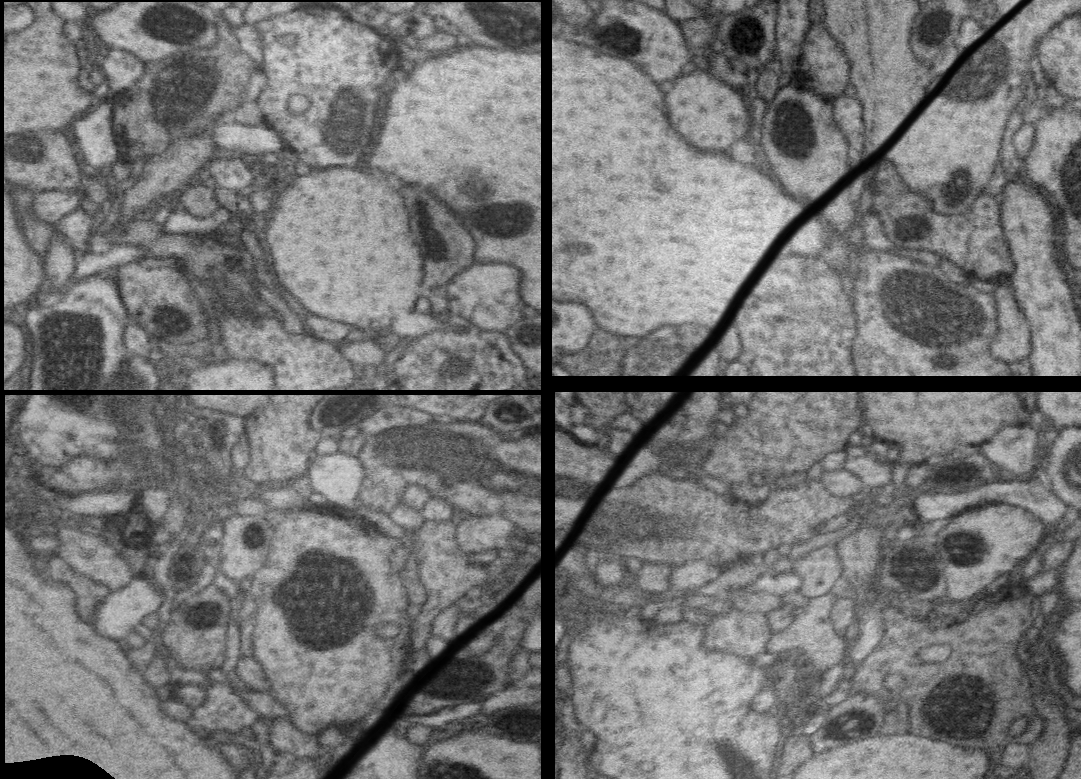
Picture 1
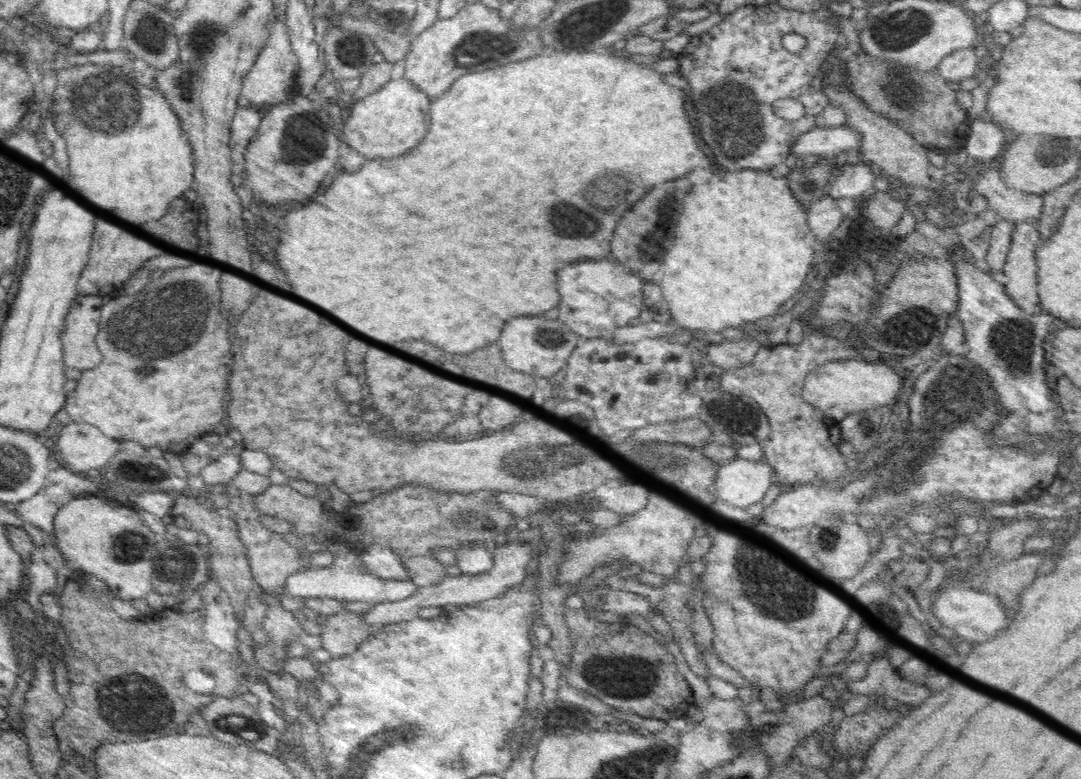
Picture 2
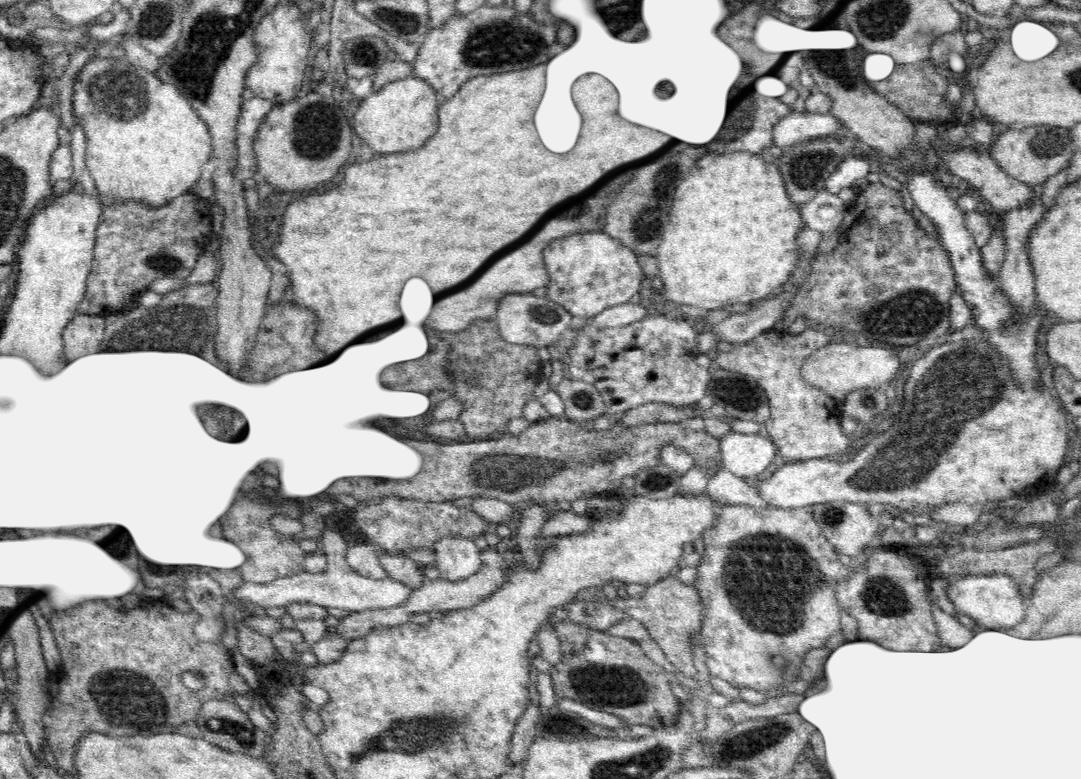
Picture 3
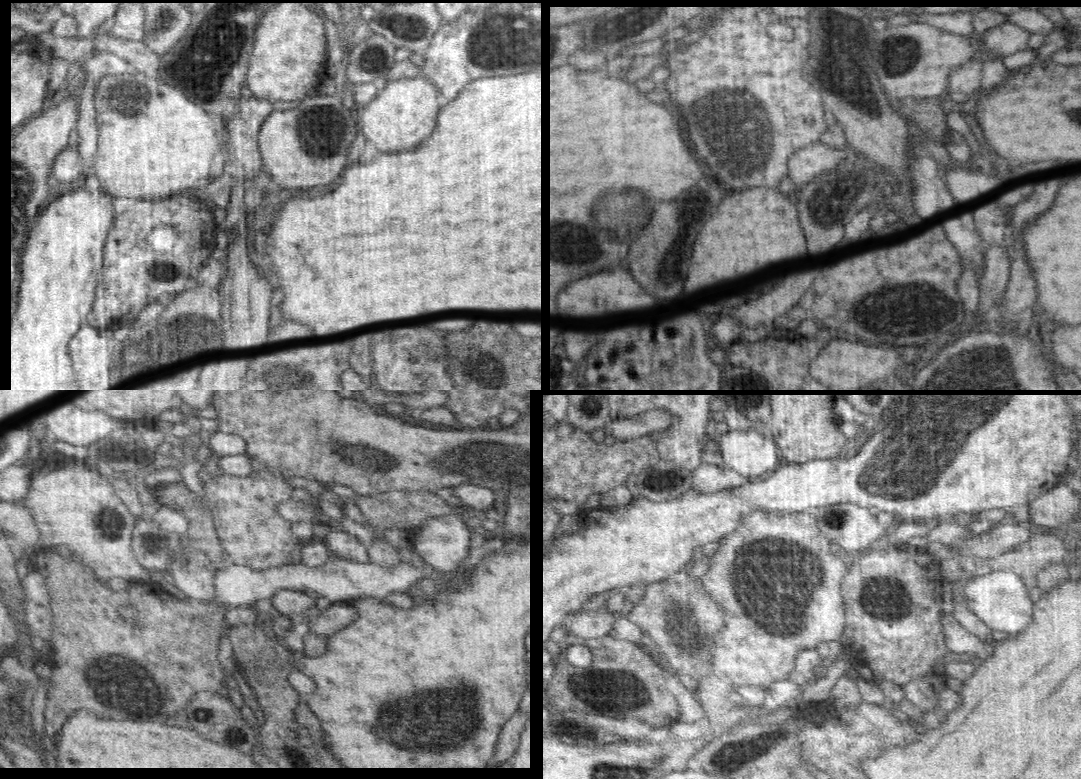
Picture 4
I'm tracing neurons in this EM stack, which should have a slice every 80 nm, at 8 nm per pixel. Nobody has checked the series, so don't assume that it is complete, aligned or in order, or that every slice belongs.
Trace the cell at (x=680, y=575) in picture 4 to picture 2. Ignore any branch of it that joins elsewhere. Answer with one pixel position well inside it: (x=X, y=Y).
(x=674, y=601)

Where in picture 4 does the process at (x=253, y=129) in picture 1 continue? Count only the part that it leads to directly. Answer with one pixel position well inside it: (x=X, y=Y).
(x=811, y=162)

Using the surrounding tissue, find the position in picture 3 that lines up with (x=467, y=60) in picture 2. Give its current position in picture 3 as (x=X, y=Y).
(x=477, y=62)

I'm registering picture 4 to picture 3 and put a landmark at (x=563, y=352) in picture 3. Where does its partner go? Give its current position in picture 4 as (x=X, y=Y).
(x=575, y=346)

